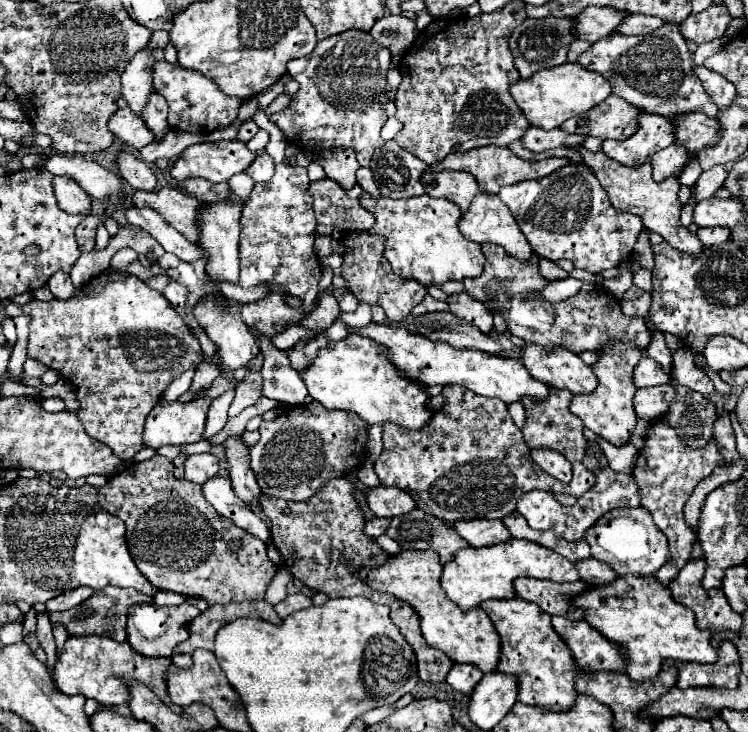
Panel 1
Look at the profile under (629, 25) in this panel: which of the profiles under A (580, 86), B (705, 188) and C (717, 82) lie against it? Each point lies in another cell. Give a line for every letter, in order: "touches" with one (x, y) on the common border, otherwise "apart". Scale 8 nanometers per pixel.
A: apart
B: apart
C: apart

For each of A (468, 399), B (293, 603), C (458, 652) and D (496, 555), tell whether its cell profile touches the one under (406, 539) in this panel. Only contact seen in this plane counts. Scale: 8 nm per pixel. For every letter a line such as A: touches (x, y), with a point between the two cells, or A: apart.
A: touches (431, 514)
B: apart
C: touches (428, 550)
D: touches (455, 551)

